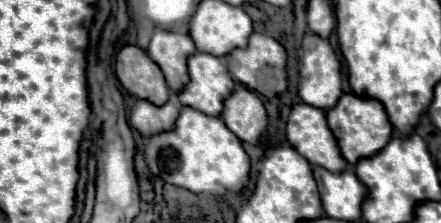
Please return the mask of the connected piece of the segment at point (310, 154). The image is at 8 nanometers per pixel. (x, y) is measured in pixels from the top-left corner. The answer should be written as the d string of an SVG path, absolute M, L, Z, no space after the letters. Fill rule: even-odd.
M304 102L294 104L286 120L286 138L310 164L318 164L330 172L342 172L346 168L346 160L340 156L338 144L320 108Z

